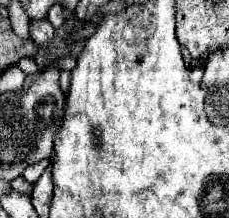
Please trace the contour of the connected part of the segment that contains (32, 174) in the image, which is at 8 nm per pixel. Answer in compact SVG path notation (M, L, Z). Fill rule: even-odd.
M41 160L41 162L37 162L37 164L31 164L31 166L27 166L27 170L23 172L23 178L25 178L27 182L35 184L35 182L39 180L39 176L43 174L43 170L47 168L47 164L49 164L49 160Z

